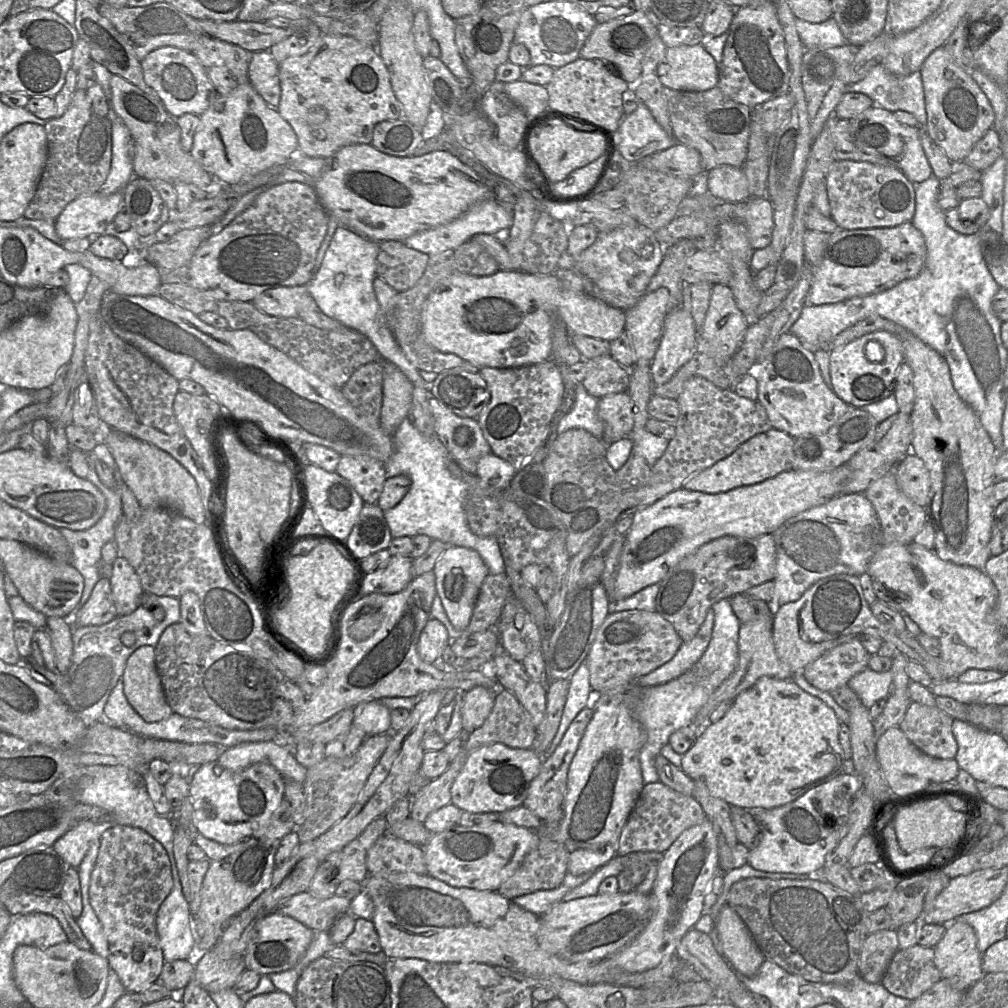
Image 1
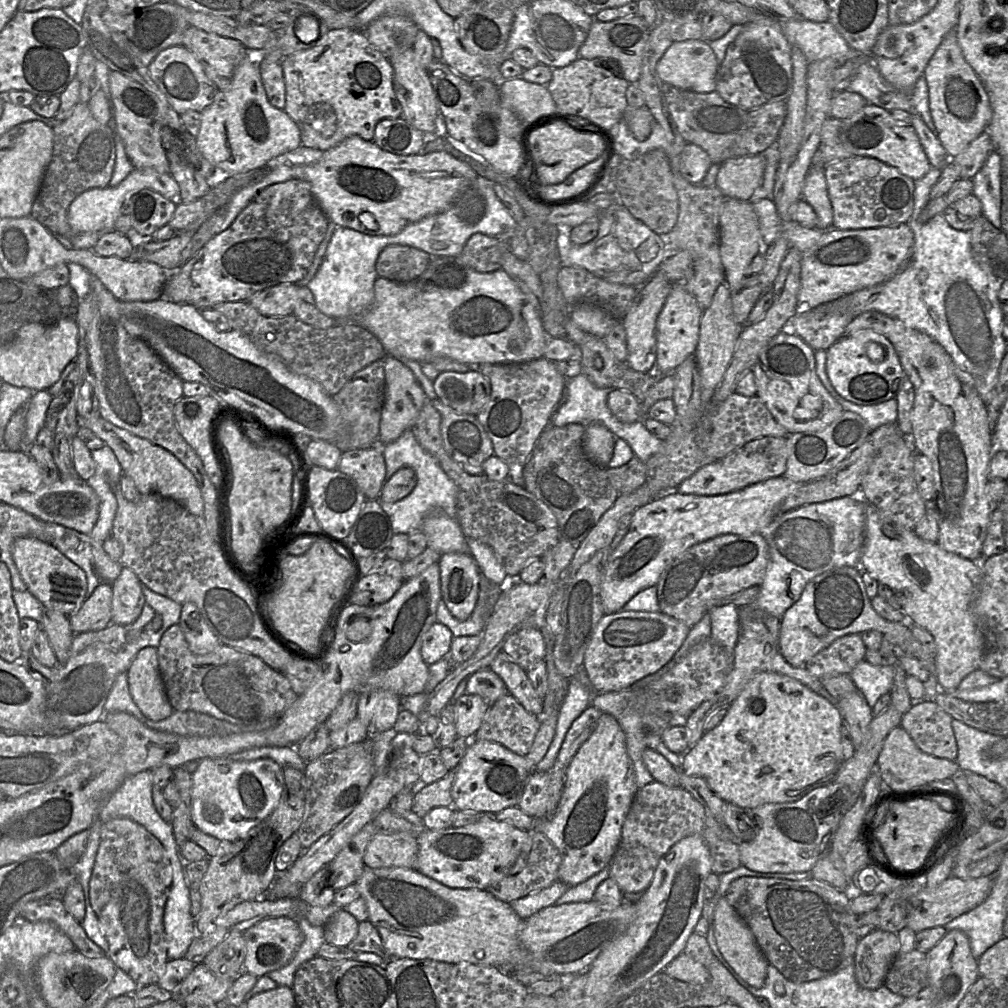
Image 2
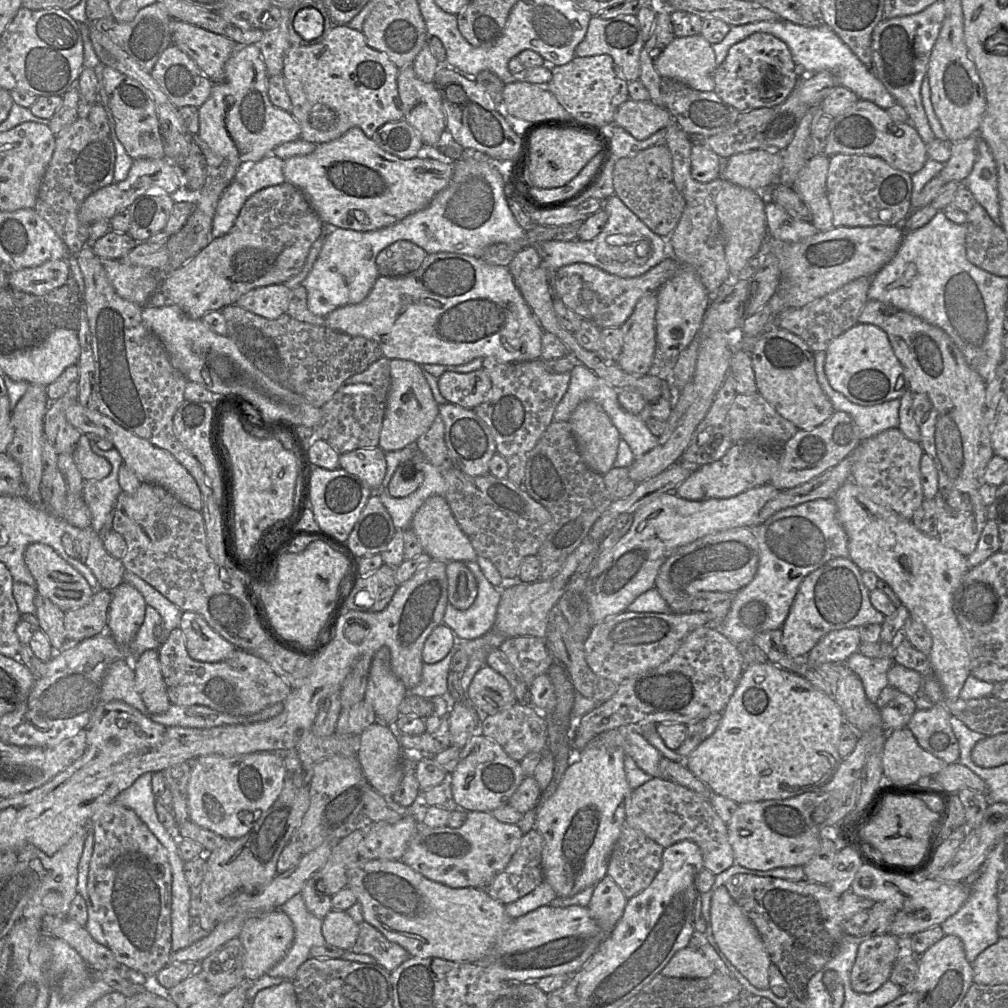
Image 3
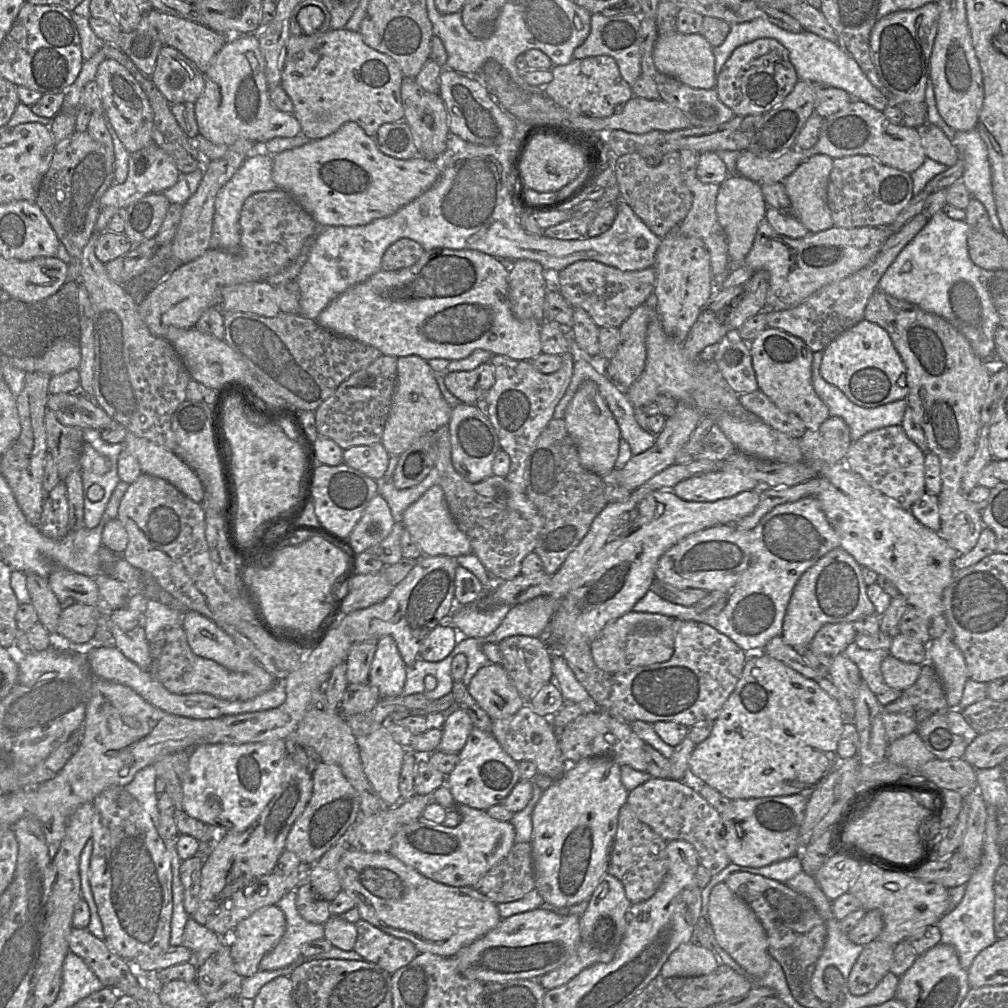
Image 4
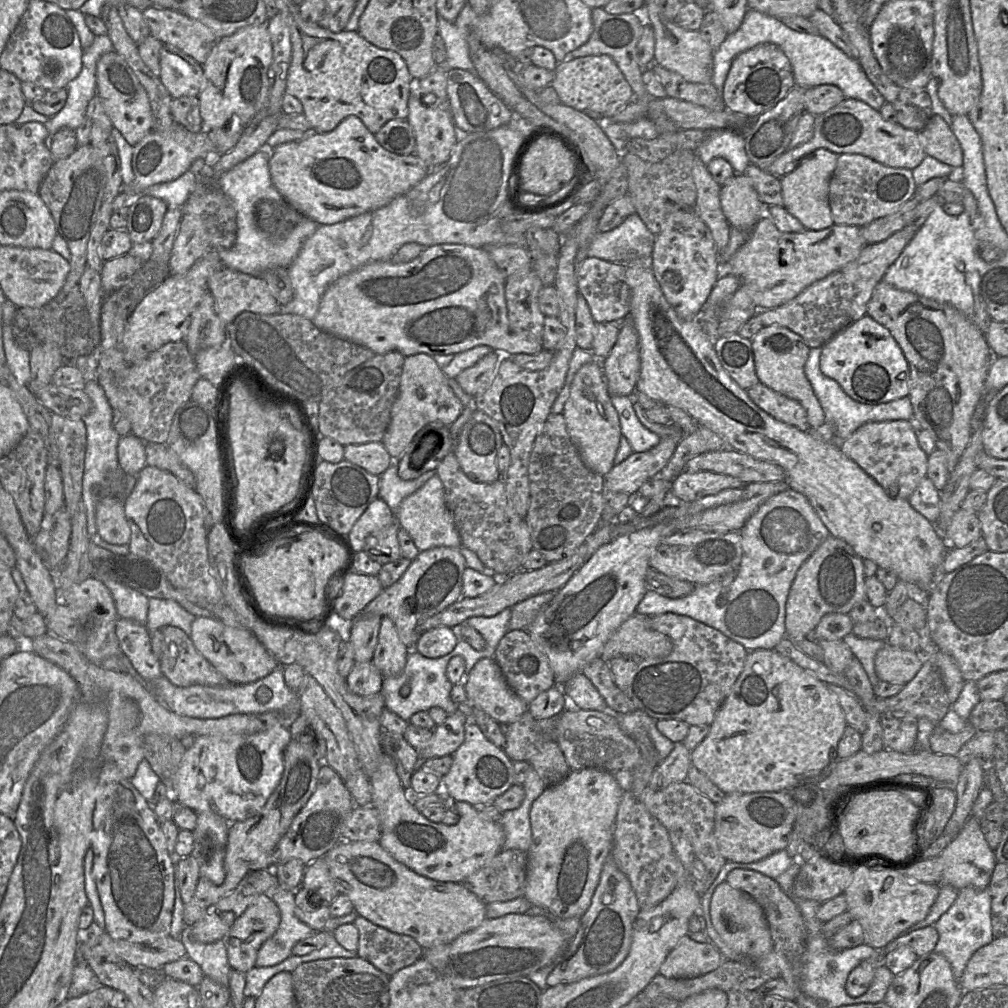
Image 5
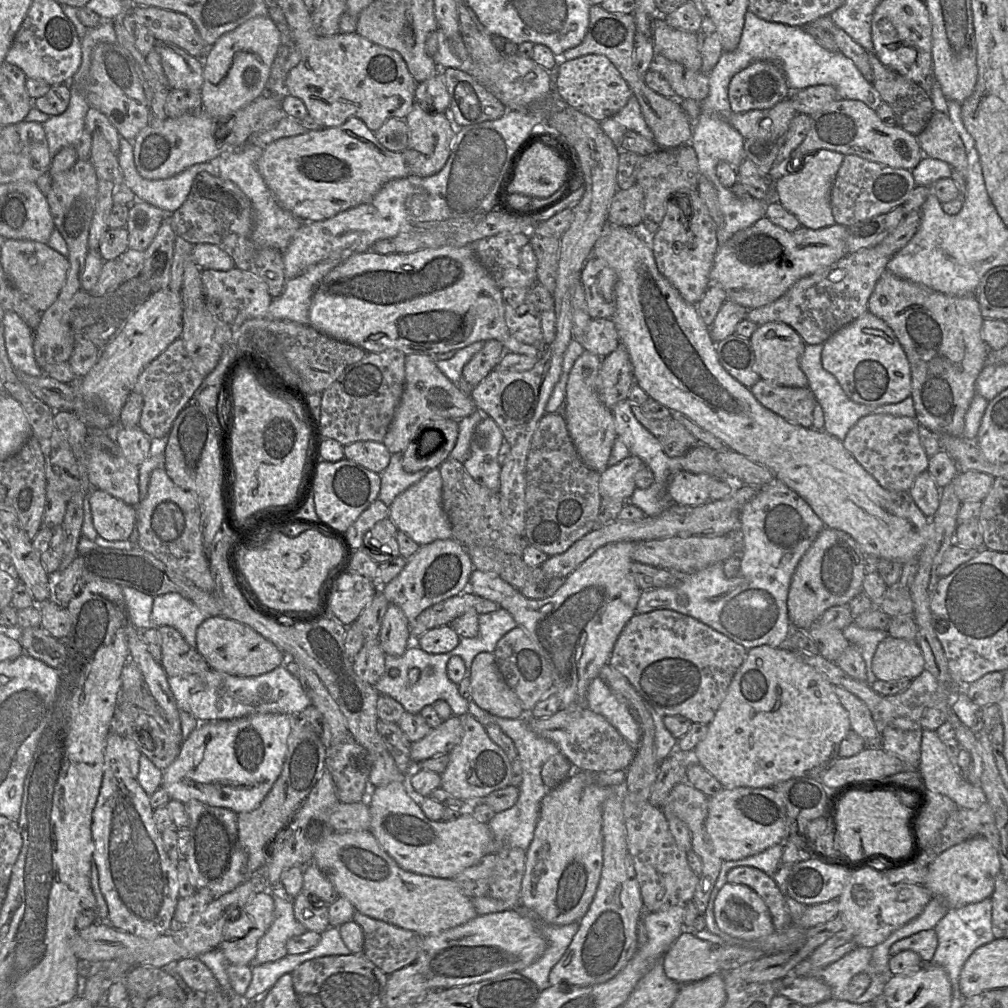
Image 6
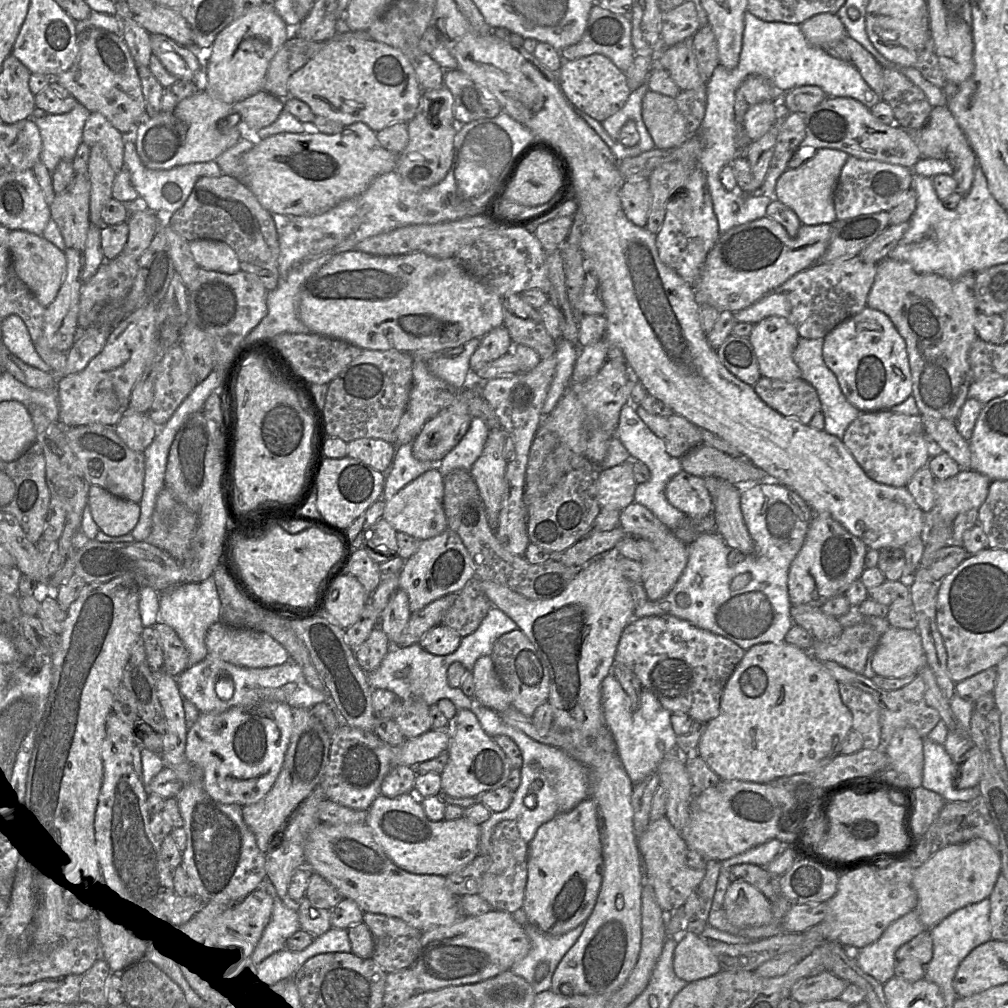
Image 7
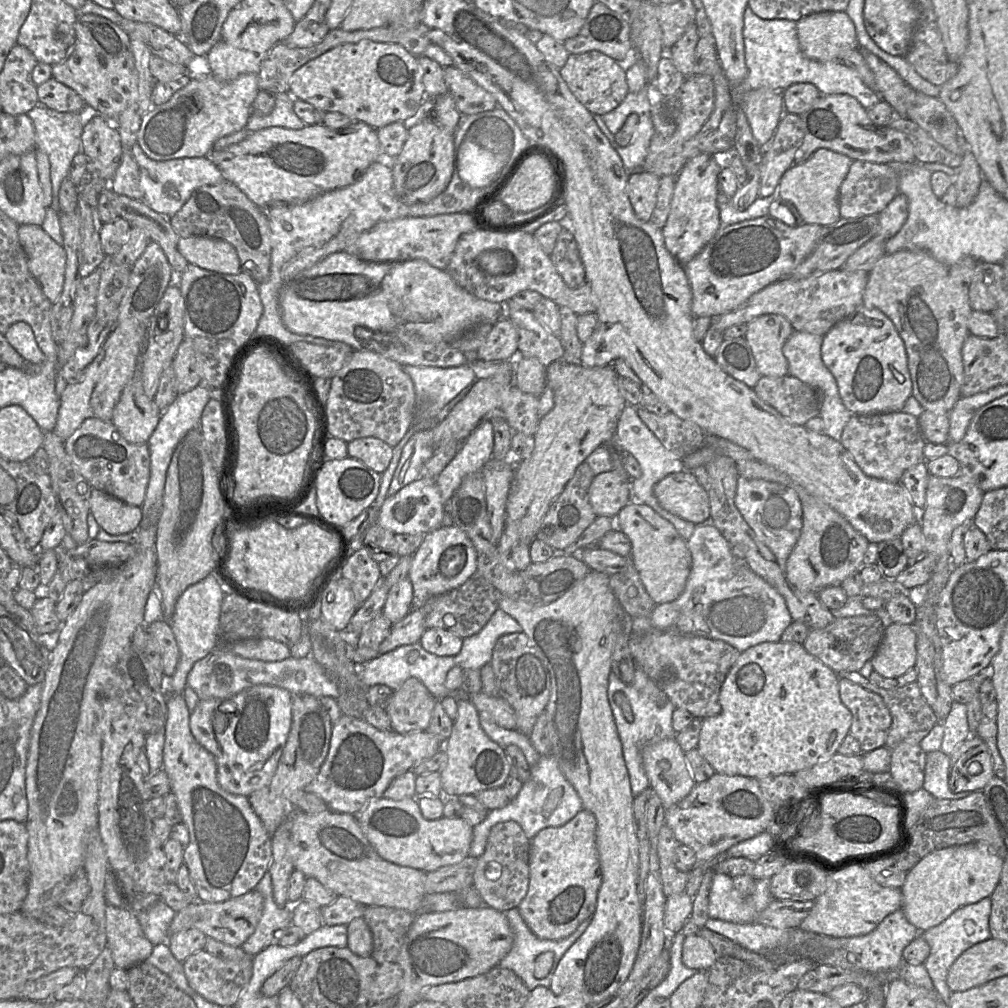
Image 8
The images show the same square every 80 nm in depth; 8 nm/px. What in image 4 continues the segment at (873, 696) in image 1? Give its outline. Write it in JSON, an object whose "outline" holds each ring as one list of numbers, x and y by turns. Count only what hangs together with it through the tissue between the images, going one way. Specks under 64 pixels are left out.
{"outline":[[853,642,845,649,844,654,857,665,862,680,870,690,875,695,879,694,885,686,881,664,890,654,889,650,863,650]]}

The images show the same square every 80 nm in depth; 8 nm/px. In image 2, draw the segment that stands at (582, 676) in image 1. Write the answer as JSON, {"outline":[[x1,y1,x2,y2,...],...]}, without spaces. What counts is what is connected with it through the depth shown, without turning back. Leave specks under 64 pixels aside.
{"outline":[[576,677,569,679,566,696,558,711,555,734,545,756,536,765,534,770,544,772,554,765,567,731,574,720,590,706,593,696,593,692,585,687,579,679]]}

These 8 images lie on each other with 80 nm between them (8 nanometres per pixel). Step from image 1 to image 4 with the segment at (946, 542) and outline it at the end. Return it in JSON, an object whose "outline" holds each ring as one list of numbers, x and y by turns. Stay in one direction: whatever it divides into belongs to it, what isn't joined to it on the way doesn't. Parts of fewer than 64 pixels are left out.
{"outline":[[878,288,868,300,863,319,887,331,905,365,908,406,912,410,913,418,924,432,928,452,937,455,940,461,942,487,937,496,940,515,938,532,959,555,966,554,976,545,984,525,981,512,968,500,962,490,961,482,967,463,975,451,981,409,992,371,999,365,999,361,997,359,984,361,979,358,965,336,944,318,927,312,915,304,897,299]]}

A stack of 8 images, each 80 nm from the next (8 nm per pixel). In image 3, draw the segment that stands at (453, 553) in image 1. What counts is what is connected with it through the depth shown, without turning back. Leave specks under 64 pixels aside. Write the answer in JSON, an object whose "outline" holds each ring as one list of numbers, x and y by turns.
{"outline":[[450,561,446,564,448,580,448,603,458,610,467,610,475,601,478,588,473,573,464,562]]}

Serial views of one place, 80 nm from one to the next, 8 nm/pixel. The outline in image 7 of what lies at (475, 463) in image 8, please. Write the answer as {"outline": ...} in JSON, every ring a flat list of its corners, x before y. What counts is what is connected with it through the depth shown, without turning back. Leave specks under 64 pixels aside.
{"outline":[[473,418,460,442,437,464,442,476,458,468,470,471,483,451,489,430,484,420]]}

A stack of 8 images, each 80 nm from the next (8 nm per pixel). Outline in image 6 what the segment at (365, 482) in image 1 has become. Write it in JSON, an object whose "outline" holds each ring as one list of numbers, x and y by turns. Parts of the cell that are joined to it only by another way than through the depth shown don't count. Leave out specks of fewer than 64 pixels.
{"outline":[[367,440,344,446,344,455,346,459,381,474,390,463,392,454,382,442]]}

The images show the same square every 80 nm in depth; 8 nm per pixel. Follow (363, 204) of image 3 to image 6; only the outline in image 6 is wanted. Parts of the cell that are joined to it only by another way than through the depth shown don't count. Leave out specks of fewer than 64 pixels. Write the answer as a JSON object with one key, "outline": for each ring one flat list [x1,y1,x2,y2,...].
{"outline":[[349,118,338,127,280,138,264,147,257,169,277,202,303,221,322,221,367,203,393,179,411,175,402,153,385,149,365,123]]}

